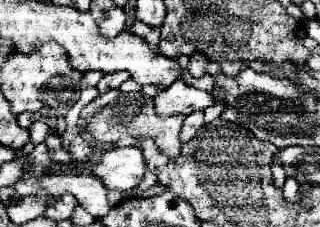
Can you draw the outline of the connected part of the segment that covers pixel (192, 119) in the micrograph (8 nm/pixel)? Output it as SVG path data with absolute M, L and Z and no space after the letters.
M195 111L195 113L187 115L185 121L183 121L183 127L181 127L181 141L189 143L195 137L195 133L203 127L203 123L205 123L203 121L203 111Z

